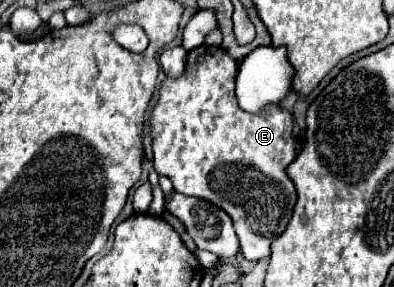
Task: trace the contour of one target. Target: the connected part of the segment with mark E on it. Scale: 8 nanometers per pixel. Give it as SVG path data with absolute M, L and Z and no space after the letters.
M200 45L188 53L184 75L162 83L158 103L150 119L152 149L156 153L154 169L158 175L166 175L182 195L206 199L224 209L234 221L242 255L248 261L260 261L270 257L270 243L284 233L292 217L296 189L286 175L286 167L294 161L296 147L292 137L292 115L286 109L272 107L272 111L252 115L238 107L234 95L236 69L236 59L224 55L222 47Z

